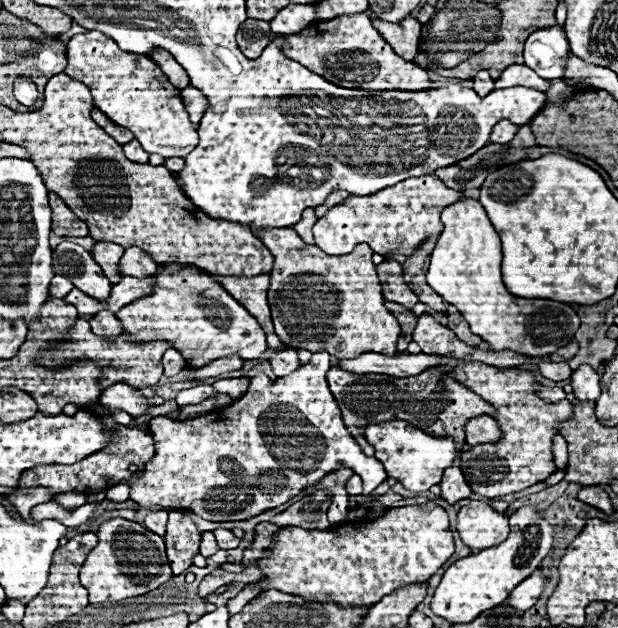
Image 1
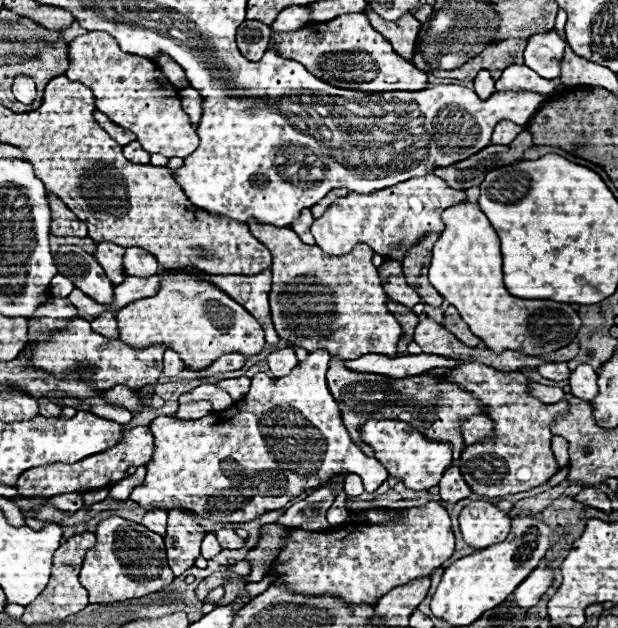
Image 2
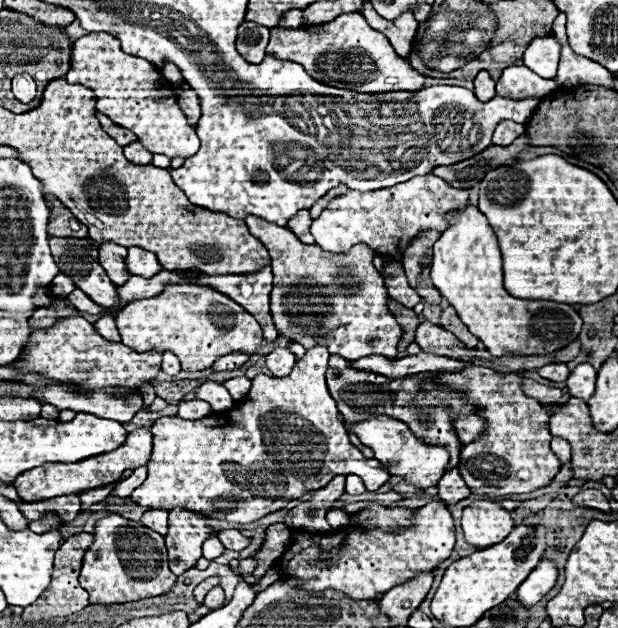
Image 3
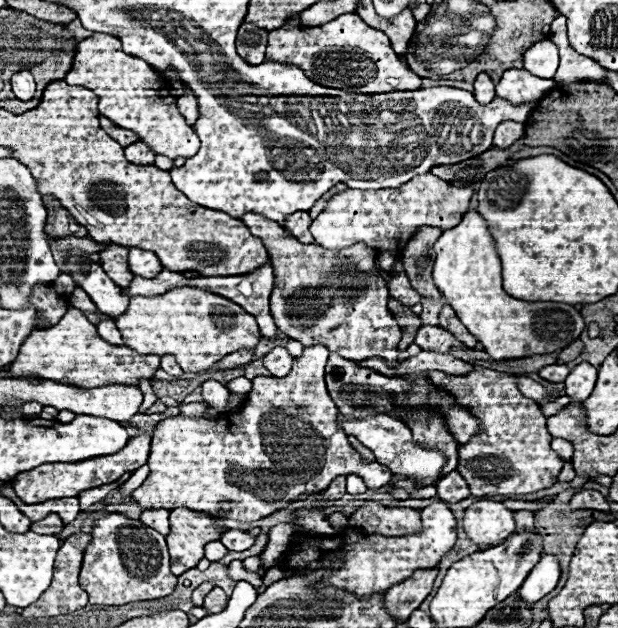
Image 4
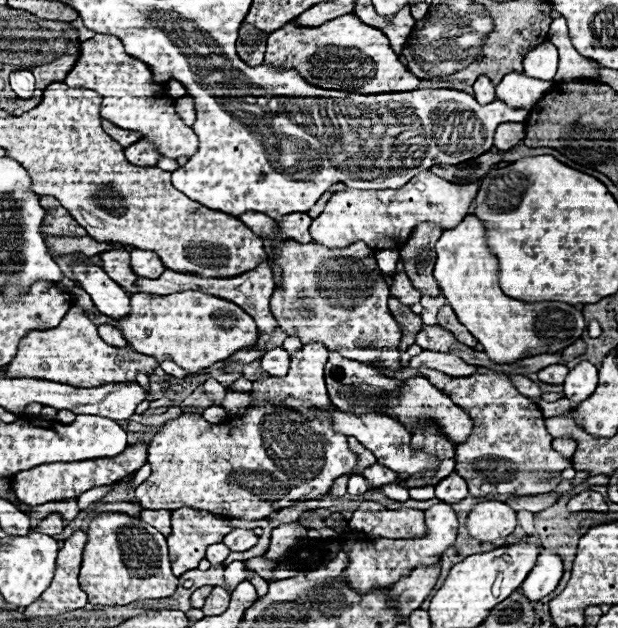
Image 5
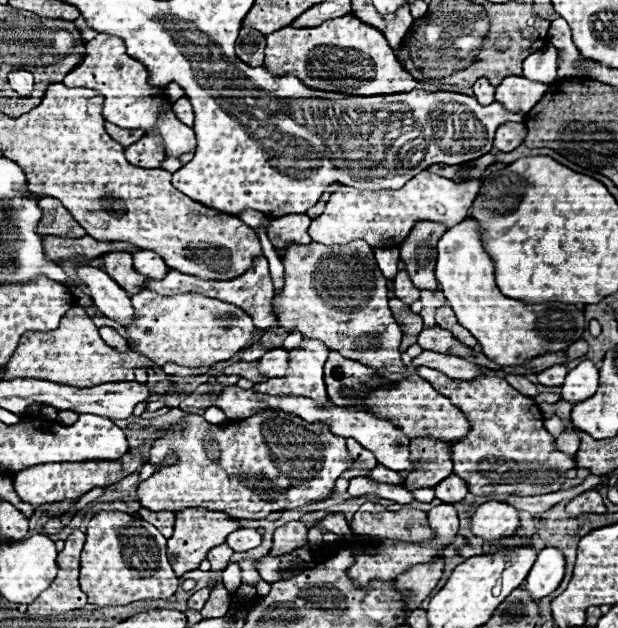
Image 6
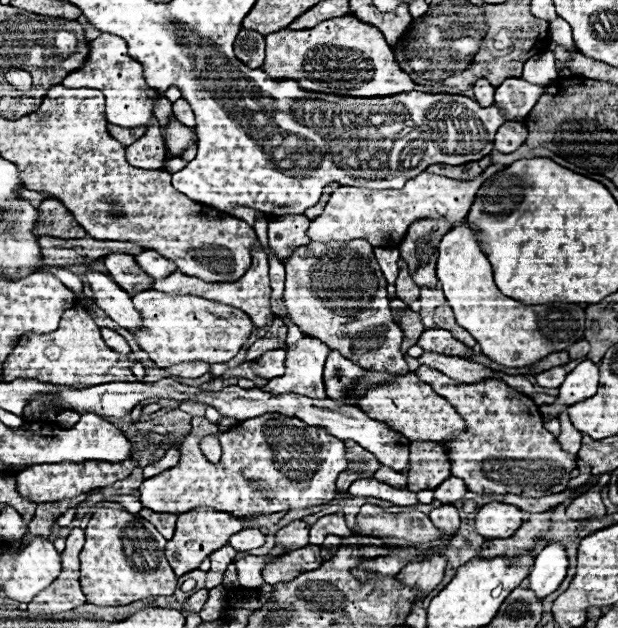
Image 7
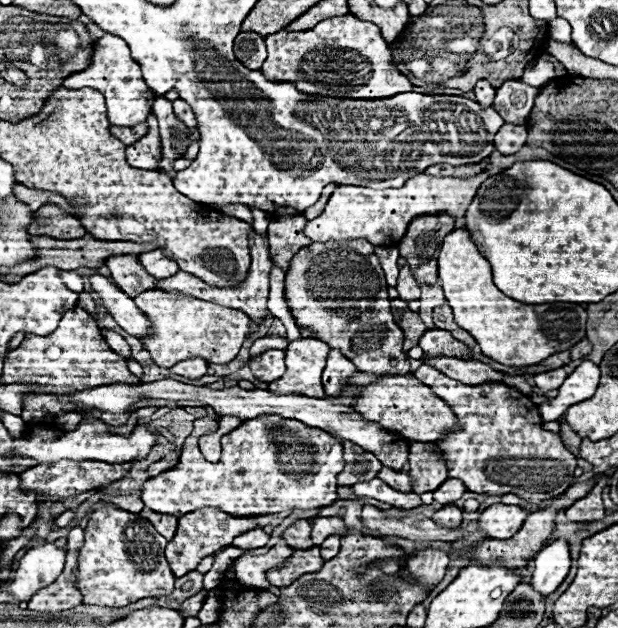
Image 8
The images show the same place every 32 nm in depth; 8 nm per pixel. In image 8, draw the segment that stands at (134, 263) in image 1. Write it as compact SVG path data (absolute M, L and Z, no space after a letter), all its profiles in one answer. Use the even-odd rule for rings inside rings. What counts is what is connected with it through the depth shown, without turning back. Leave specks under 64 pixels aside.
M160 250L144 252L144 254L140 254L138 258L140 258L140 264L142 264L154 278L158 278L158 280L170 278L172 274L180 272L178 264L176 264L172 258L168 258L164 252L160 252Z

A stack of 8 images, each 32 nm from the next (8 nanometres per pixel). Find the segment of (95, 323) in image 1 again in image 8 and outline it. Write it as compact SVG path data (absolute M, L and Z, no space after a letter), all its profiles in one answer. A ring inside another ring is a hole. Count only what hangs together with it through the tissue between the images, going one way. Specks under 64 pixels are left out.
M106 330L106 332L104 332L104 338L106 338L108 346L110 346L112 350L116 350L116 354L120 354L120 356L128 356L128 354L130 354L130 346L126 344L126 340L124 340L120 334L116 334L116 332L112 332L112 330Z

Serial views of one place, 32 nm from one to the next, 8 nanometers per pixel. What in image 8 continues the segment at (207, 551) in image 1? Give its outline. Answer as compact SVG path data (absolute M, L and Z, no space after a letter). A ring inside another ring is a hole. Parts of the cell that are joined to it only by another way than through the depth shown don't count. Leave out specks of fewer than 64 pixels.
M228 546L228 548L224 548L218 556L216 556L216 560L214 560L214 566L212 566L212 572L220 572L220 574L224 574L226 572L226 568L240 556L240 554L246 554L246 552L242 552L240 548L232 548L232 546Z

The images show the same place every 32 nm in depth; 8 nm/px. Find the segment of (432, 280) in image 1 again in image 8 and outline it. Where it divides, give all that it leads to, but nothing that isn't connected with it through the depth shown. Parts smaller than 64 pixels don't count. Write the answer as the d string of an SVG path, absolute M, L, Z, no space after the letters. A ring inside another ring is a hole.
M464 228L454 230L452 234L448 234L444 238L440 258L438 258L438 278L444 288L446 300L454 312L456 324L462 330L466 330L468 334L472 334L472 338L482 348L482 354L486 354L488 358L492 358L504 366L540 364L542 360L550 358L552 354L570 350L574 344L578 344L586 336L588 314L580 304L534 304L534 306L530 306L530 304L522 304L522 302L516 302L516 300L504 296L492 282L490 264L478 252L470 234Z

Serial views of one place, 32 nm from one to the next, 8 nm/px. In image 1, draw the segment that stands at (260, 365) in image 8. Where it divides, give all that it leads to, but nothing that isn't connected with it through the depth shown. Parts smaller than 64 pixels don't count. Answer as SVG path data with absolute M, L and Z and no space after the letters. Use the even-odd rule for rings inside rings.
M284 348L284 350L278 350L274 352L270 358L268 358L272 370L276 376L288 376L292 370L296 370L296 366L300 366L300 360L298 360L298 354L294 348Z

